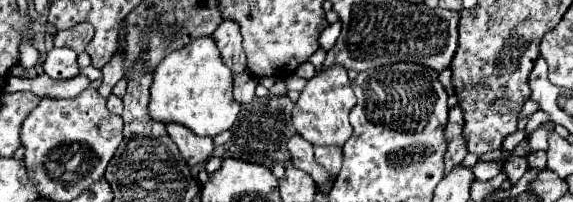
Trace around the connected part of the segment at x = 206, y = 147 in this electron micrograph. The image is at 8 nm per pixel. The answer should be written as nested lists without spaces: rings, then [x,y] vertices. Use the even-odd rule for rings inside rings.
[[[166,123],[166,131],[172,137],[172,141],[178,145],[188,165],[198,165],[206,161],[214,151],[212,137],[196,137],[188,127],[180,123]]]

